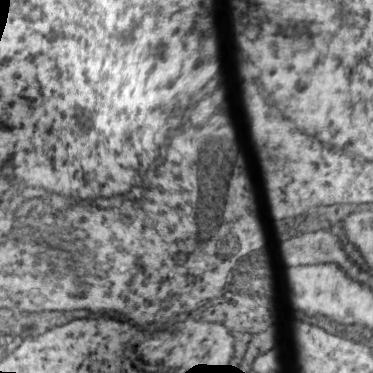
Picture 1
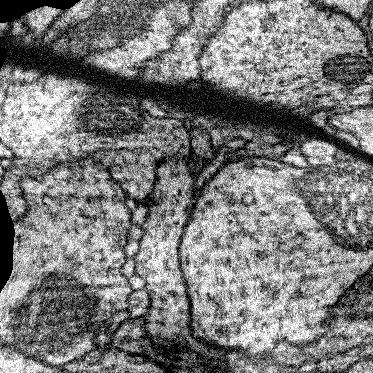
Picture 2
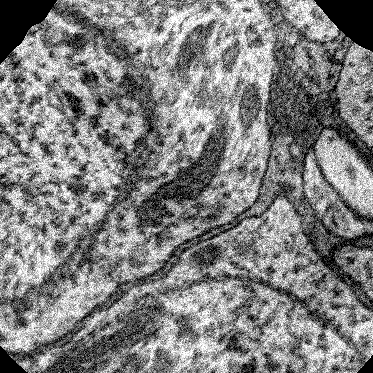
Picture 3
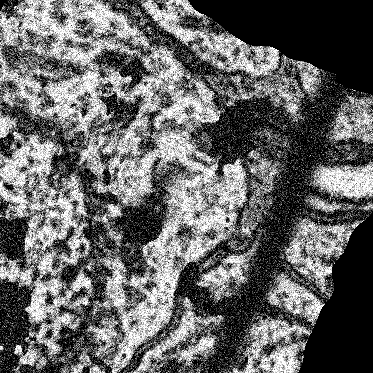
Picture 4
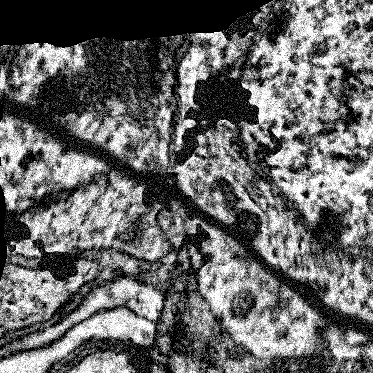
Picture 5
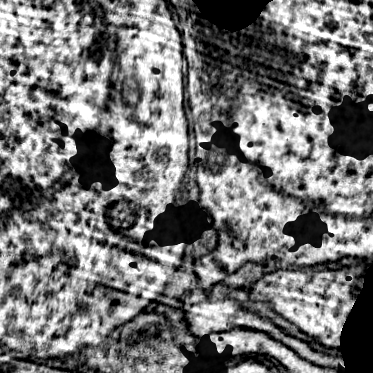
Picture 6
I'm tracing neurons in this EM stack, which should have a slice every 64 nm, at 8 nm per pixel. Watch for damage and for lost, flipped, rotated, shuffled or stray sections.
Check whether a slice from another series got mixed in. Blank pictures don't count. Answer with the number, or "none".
2

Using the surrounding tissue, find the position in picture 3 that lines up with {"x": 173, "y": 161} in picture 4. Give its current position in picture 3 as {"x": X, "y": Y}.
{"x": 223, "y": 135}

